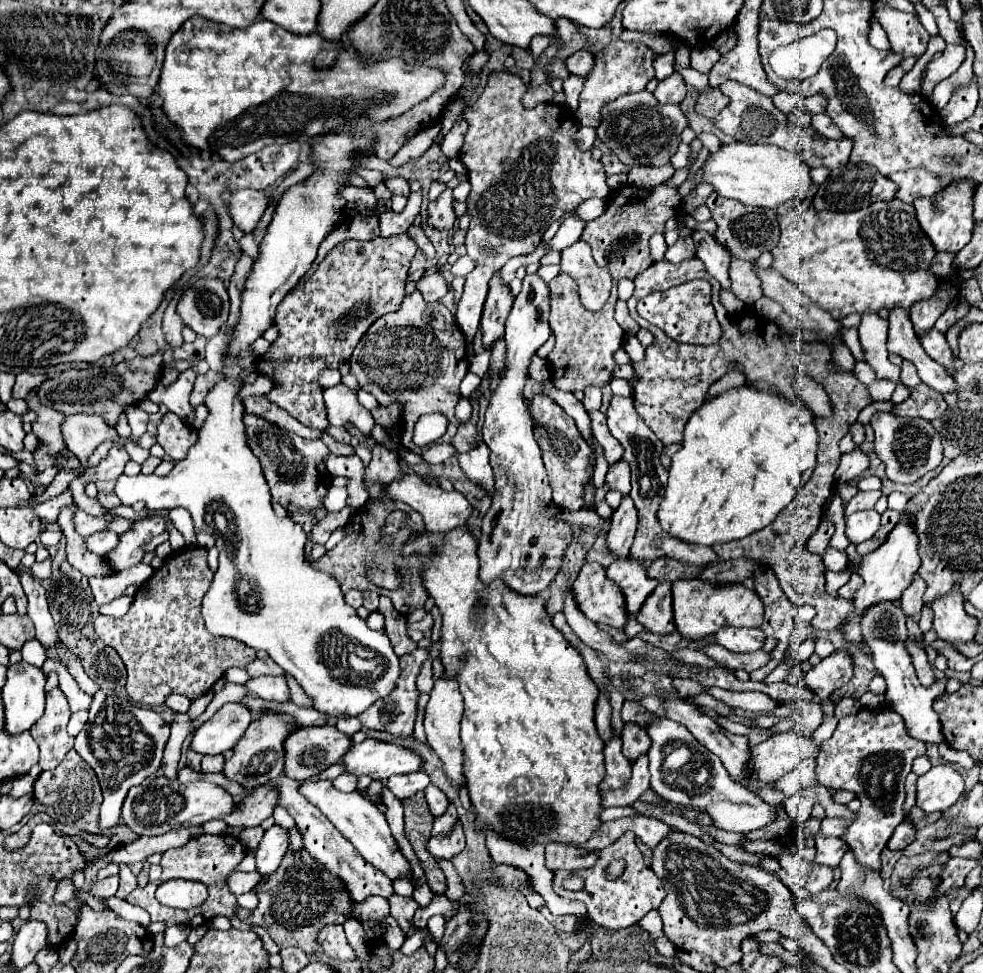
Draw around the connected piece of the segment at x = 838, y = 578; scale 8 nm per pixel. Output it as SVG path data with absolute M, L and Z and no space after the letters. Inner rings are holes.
M849 570L839 572L839 574L835 574L835 572L827 572L825 576L827 576L827 590L829 590L829 594L837 596L837 594L839 594L839 588L841 588L843 584L847 584L849 574L851 574Z

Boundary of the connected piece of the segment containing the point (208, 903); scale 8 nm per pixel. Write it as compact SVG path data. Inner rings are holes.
M201 834L199 838L189 840L185 846L181 848L173 848L167 850L161 858L161 868L163 874L157 882L147 882L145 888L135 888L129 896L127 902L133 906L141 906L151 914L151 922L159 922L165 920L169 926L173 924L183 924L183 926L193 926L193 924L205 924L215 916L227 916L227 918L235 918L233 916L233 908L237 906L237 896L229 890L227 878L239 868L239 864L243 862L247 850L245 846L231 834L217 834L217 836L209 836L209 834ZM169 878L185 878L185 880L195 880L195 882L203 882L209 890L207 900L191 910L177 910L177 908L169 908L169 906L161 906L155 900L155 890L159 884L163 884Z

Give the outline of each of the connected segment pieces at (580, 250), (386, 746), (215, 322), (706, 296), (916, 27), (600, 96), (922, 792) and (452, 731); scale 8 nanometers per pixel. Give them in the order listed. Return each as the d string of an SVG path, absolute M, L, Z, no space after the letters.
M579 240L561 252L561 270L577 280L581 302L587 310L599 312L605 306L613 278L607 268L595 264L587 242Z
M367 738L363 740L361 744L353 744L349 748L349 752L345 754L343 758L343 764L345 764L345 770L355 774L355 776L363 776L367 774L369 778L373 780L389 780L393 774L411 774L411 772L419 772L423 770L423 758L421 754L417 754L415 750L411 748L405 748L405 746L399 746L399 744L393 744L393 742L383 742L383 740L375 740L375 738Z
M201 278L179 300L177 312L183 322L203 338L213 338L227 322L229 296L221 280Z
M691 280L665 292L653 292L639 300L637 310L643 318L665 330L665 334L669 334L677 342L715 344L721 336L721 328L715 318L715 308L711 304L711 284L707 280Z
M877 2L875 18L885 28L893 54L897 54L903 60L909 56L921 58L925 54L927 42L929 42L929 32L923 28L917 14L899 12L899 10L893 10L893 8Z
M613 40L603 52L595 54L595 66L589 72L585 88L579 96L579 110L577 110L579 124L597 128L597 122L601 122L603 106L607 106L609 102L617 100L623 94L645 90L645 84L655 76L651 66L653 58L655 58L655 52L645 44L623 42L623 40Z
M951 764L933 766L917 780L917 806L925 812L945 812L965 794L965 780Z
M445 672L435 680L435 686L431 690L431 698L425 708L425 734L427 742L433 746L433 750L439 754L439 758L445 762L445 774L457 782L457 786L463 782L463 752L461 752L461 740L459 740L459 720L463 714L463 698L457 690L457 676L447 676Z

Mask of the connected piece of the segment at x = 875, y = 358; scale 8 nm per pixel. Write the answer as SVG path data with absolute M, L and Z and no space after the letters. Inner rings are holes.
M863 314L859 324L859 340L865 350L865 360L873 366L877 378L887 378L898 383L900 367L890 363L886 348L888 324L877 314Z

